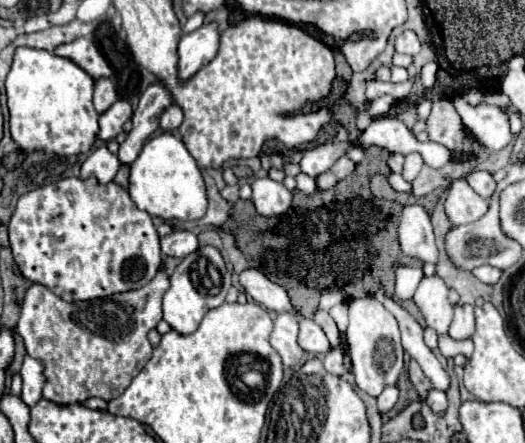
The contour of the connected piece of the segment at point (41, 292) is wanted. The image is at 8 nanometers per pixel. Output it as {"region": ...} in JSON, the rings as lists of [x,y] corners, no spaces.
{"region":[[[164,265],[158,269],[156,277],[140,289],[82,303],[66,303],[46,287],[36,283],[30,285],[22,305],[18,333],[24,339],[26,351],[32,357],[44,361],[44,375],[46,375],[42,391],[44,399],[56,403],[80,403],[86,401],[88,397],[100,397],[104,401],[112,401],[114,397],[122,395],[130,385],[130,381],[136,377],[136,373],[140,373],[140,369],[148,363],[148,357],[152,357],[148,331],[162,321],[162,295],[166,293],[168,285],[170,279]]]}

